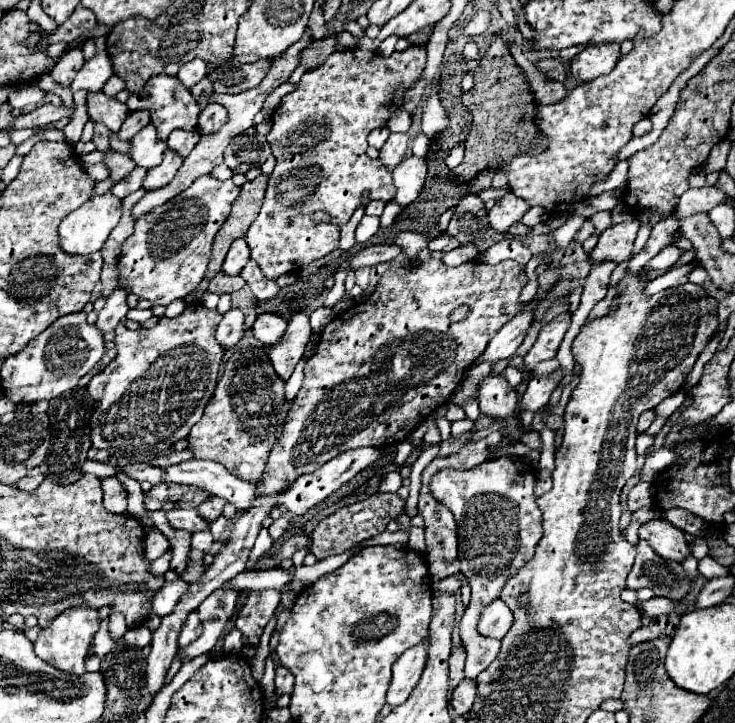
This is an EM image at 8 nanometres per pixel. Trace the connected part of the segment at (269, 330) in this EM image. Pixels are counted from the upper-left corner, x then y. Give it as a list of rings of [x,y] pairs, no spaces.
[[[260,314],[252,326],[254,336],[268,348],[276,346],[284,332],[286,332],[286,320],[276,316],[276,314]]]

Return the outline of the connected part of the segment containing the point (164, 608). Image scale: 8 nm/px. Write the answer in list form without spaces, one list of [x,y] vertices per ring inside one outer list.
[[[166,582],[166,586],[162,586],[162,590],[158,590],[158,594],[154,596],[154,614],[158,614],[160,618],[170,614],[184,594],[188,594],[188,582]]]

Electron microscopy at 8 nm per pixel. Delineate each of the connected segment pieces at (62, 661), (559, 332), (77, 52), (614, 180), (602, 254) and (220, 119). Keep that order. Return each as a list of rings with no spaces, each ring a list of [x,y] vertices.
[[[80,606],[80,608],[74,608],[74,610],[62,612],[52,622],[50,628],[42,628],[38,640],[34,642],[34,652],[58,670],[82,676],[86,672],[84,670],[84,656],[88,654],[90,640],[94,638],[96,632],[98,632],[98,612],[90,610],[88,606]]]
[[[564,312],[564,314],[556,316],[552,322],[548,322],[548,324],[540,330],[534,346],[532,346],[530,352],[524,356],[524,368],[526,368],[526,370],[532,372],[540,362],[552,360],[552,358],[556,356],[556,350],[558,350],[562,338],[564,338],[564,334],[566,334],[566,330],[568,330],[568,326],[570,326],[570,316],[572,316],[570,312]]]
[[[74,48],[74,50],[68,50],[66,54],[62,54],[60,60],[56,62],[56,66],[48,74],[60,86],[70,86],[72,80],[74,80],[74,76],[76,76],[76,72],[82,68],[82,64],[84,64],[82,50]]]
[[[620,160],[612,172],[608,174],[608,180],[602,180],[598,182],[590,194],[600,194],[604,190],[614,190],[614,188],[620,188],[620,190],[626,190],[626,174],[628,174],[628,160]]]
[[[638,220],[620,222],[616,226],[604,230],[598,238],[596,248],[590,252],[590,260],[594,264],[602,262],[602,260],[612,260],[612,262],[628,260],[632,254],[636,232],[638,232]]]
[[[212,102],[212,104],[208,104],[208,106],[200,112],[200,116],[198,116],[198,130],[200,130],[202,134],[212,134],[214,130],[218,130],[218,128],[226,122],[226,118],[228,118],[226,108]]]

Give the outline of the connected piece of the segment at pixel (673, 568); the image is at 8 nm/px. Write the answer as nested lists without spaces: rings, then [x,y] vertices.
[[[646,540],[636,544],[636,560],[628,574],[626,586],[632,590],[650,588],[656,596],[682,600],[688,594],[688,578],[682,564],[658,558]]]

